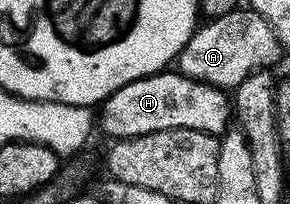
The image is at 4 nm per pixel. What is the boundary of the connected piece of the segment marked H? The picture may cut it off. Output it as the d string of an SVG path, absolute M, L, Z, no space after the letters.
M163 69L156 75L124 85L102 100L100 110L96 115L97 126L114 141L177 127L221 137L232 123L232 99L223 88L189 79L174 69Z

